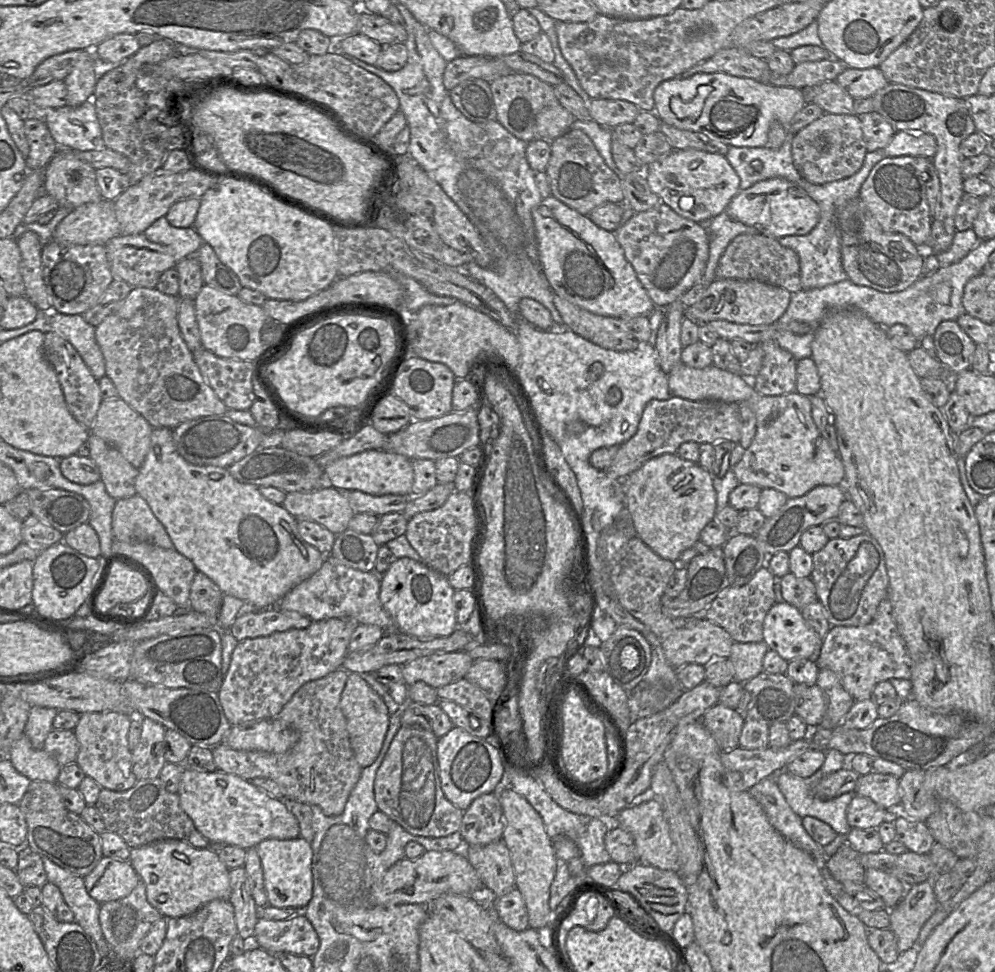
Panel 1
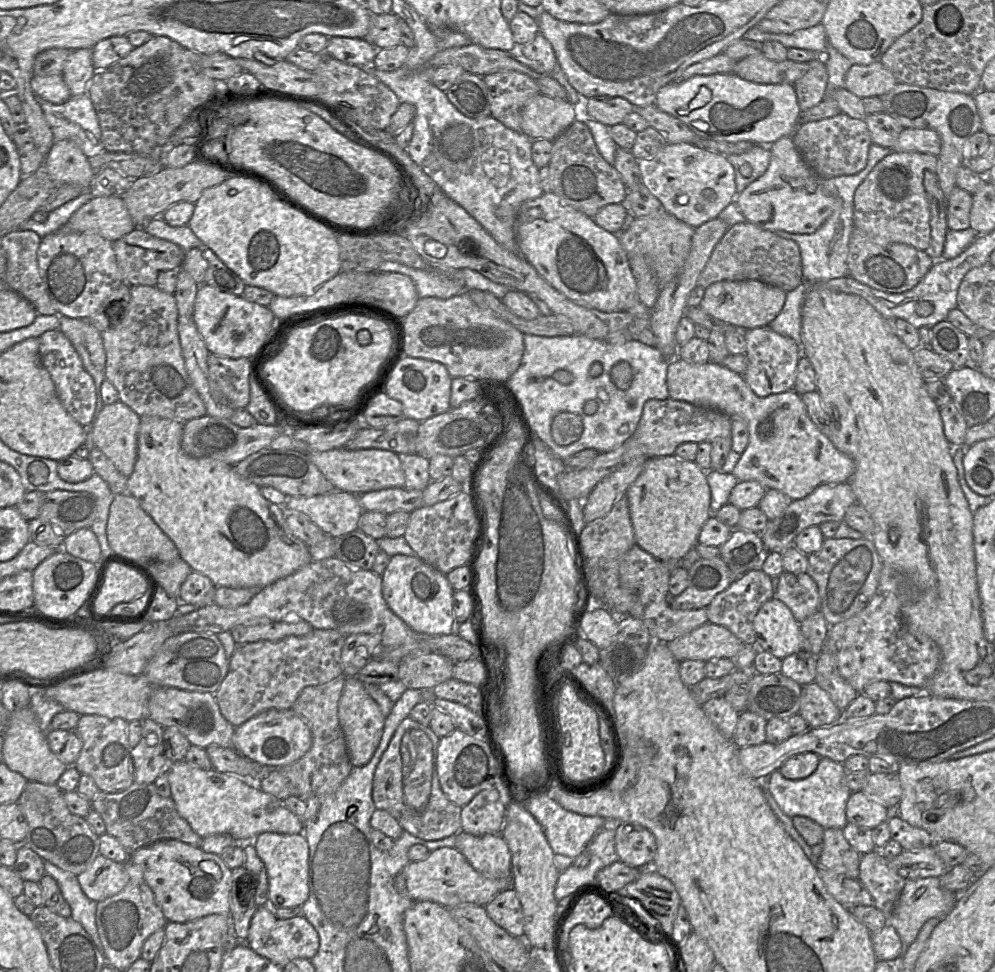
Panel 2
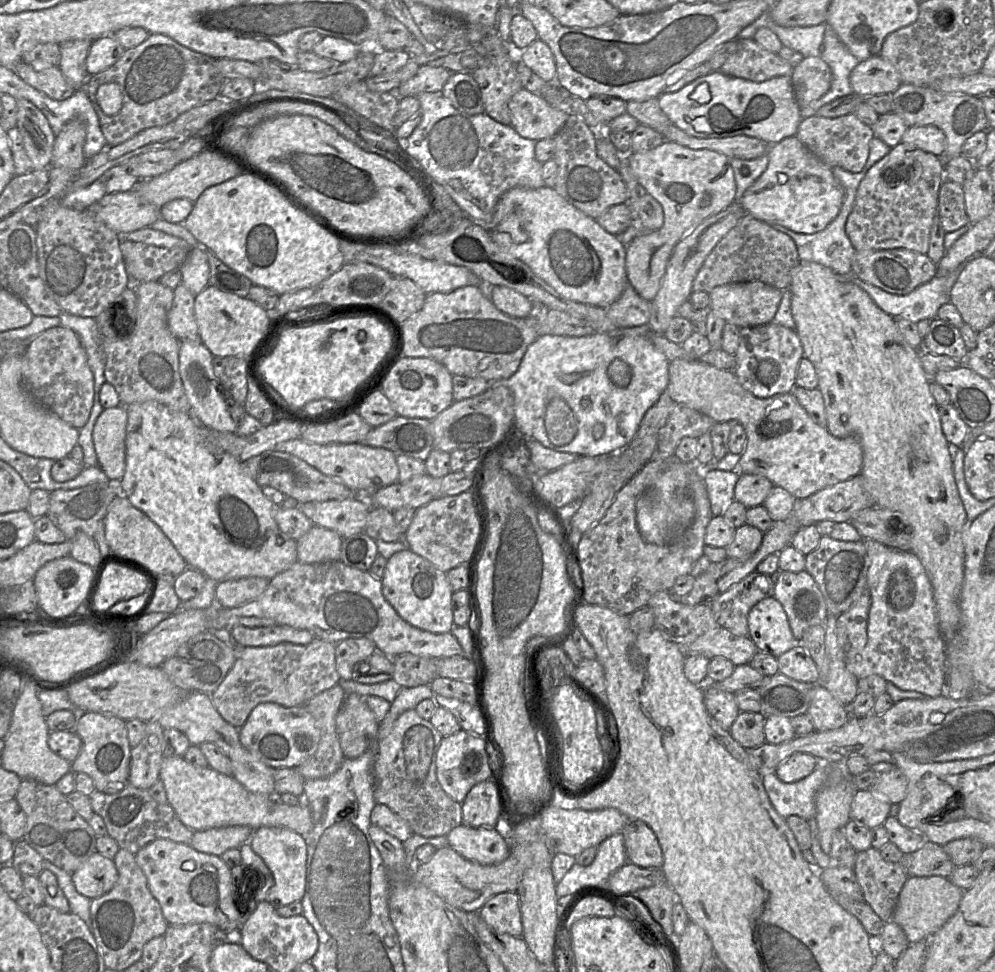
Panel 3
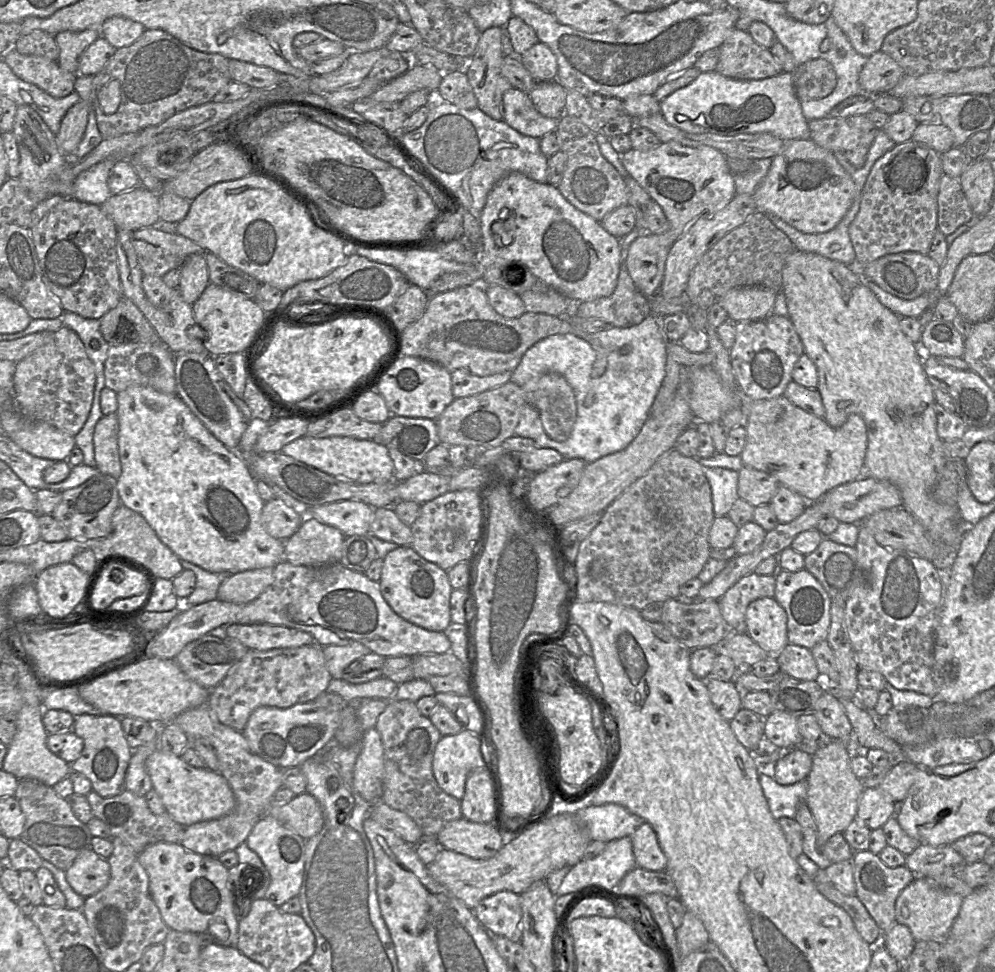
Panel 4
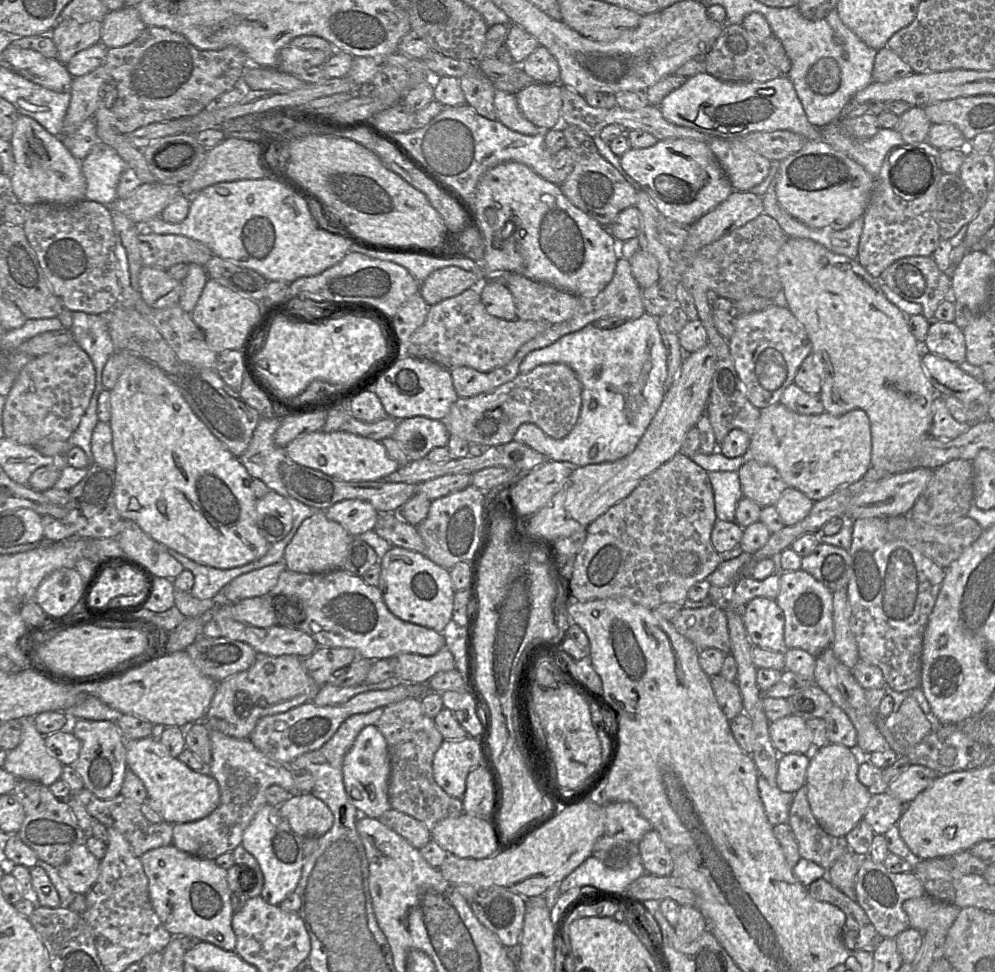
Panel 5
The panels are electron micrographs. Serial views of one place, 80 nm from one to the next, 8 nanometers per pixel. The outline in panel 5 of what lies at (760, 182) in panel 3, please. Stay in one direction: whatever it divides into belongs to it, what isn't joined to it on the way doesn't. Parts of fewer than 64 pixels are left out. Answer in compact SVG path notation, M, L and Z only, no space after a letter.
M808 140L802 147L802 149L797 153L792 154L787 158L780 160L779 162L773 163L778 163L778 174L775 178L778 203L788 214L790 214L797 220L803 222L804 224L817 229L831 228L833 230L841 230L851 225L858 218L862 217L864 212L866 211L873 190L875 177L868 173L858 162L856 162L847 153L840 150L836 150L827 142L823 140Z

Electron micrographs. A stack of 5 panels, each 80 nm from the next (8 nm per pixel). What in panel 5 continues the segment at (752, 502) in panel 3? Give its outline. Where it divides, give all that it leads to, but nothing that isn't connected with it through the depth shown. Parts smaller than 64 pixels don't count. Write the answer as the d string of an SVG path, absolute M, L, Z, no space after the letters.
M750 458L745 459L737 472L743 497L761 507L775 505L788 487L775 467Z

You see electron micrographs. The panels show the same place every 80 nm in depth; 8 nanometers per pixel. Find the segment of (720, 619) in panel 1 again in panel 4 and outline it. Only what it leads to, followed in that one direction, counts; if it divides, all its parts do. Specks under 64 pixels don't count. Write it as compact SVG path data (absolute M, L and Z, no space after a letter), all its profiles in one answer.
M752 572L740 578L718 600L721 615L730 631L745 632L747 606L756 599L774 596L775 577Z

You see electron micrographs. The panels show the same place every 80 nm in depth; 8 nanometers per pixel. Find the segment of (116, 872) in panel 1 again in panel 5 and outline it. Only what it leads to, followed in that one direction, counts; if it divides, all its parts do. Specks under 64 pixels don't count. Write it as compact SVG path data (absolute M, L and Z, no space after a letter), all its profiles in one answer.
M76 845L68 851L67 861L58 873L74 894L86 894L98 879L99 866L100 860L86 845Z

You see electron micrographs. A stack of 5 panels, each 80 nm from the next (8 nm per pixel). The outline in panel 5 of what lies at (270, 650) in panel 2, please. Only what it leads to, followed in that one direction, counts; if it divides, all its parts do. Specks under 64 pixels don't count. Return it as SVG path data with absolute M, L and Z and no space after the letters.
M257 653L254 664L247 670L229 676L218 683L204 721L208 728L237 739L249 739L257 722L265 716L287 712L299 705L313 702L323 685L319 685L306 672L303 659L296 655L269 656Z

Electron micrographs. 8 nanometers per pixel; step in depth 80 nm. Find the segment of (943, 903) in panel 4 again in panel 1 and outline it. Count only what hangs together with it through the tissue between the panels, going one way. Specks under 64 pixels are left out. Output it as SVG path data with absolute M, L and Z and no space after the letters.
M924 881L908 887L899 904L889 909L889 928L896 935L899 954L916 945L922 926L937 908L933 882Z

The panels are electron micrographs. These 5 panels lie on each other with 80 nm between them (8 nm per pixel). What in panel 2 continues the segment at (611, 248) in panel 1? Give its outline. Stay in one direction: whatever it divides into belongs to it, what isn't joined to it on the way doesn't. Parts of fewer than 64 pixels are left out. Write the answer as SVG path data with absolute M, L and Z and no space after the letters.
M554 192L523 202L517 215L516 239L519 254L524 257L552 287L573 302L602 312L629 311L640 298L632 274L629 255L618 235L600 227L589 217Z

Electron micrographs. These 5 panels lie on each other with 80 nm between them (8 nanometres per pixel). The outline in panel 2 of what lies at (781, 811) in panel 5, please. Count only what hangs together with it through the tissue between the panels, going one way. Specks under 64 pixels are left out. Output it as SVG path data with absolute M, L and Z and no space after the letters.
M821 758L816 770L808 777L798 780L785 778L778 770L765 778L764 788L773 796L781 810L789 817L803 816L824 829L843 829L847 824L846 804L851 791L844 784L846 770L842 763Z

